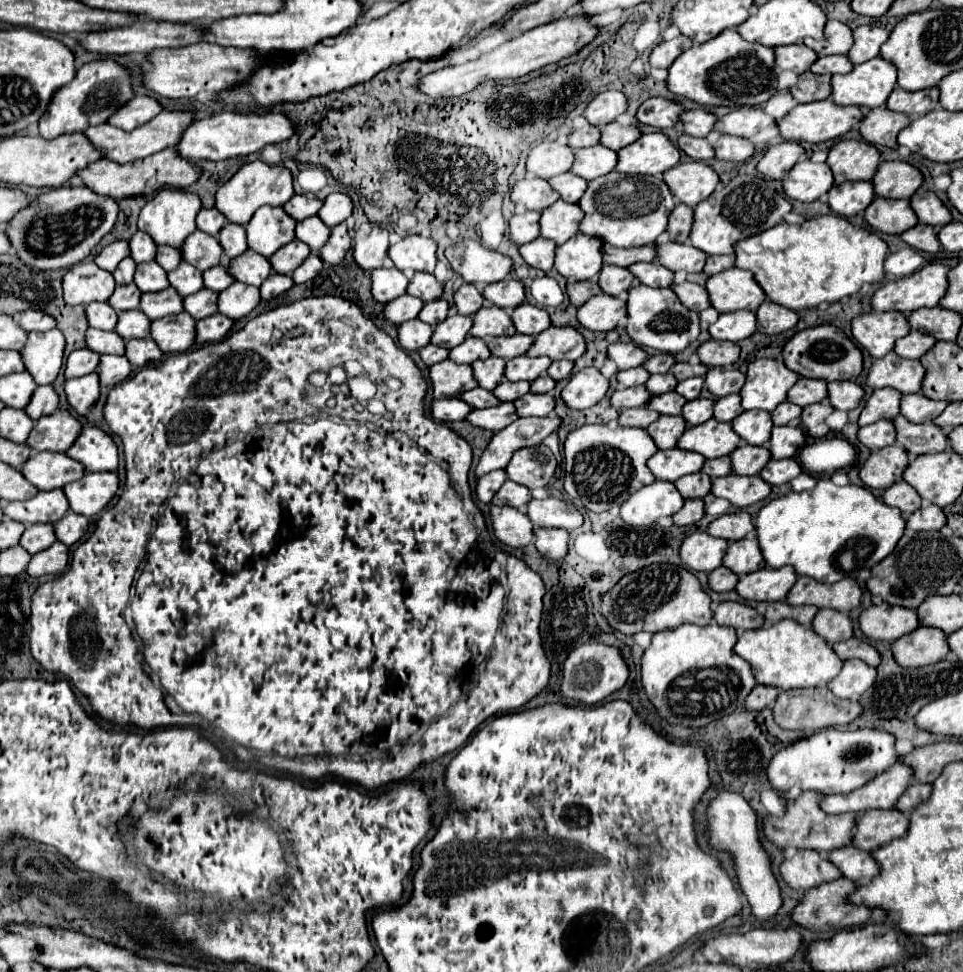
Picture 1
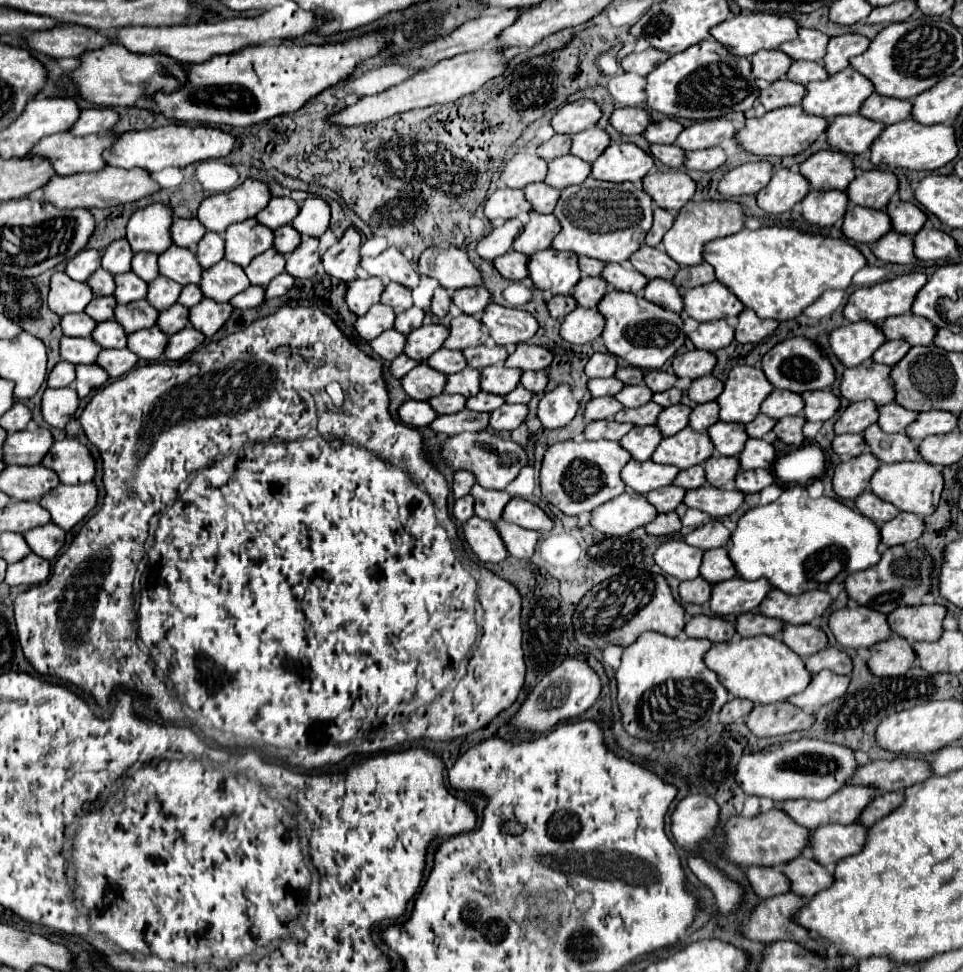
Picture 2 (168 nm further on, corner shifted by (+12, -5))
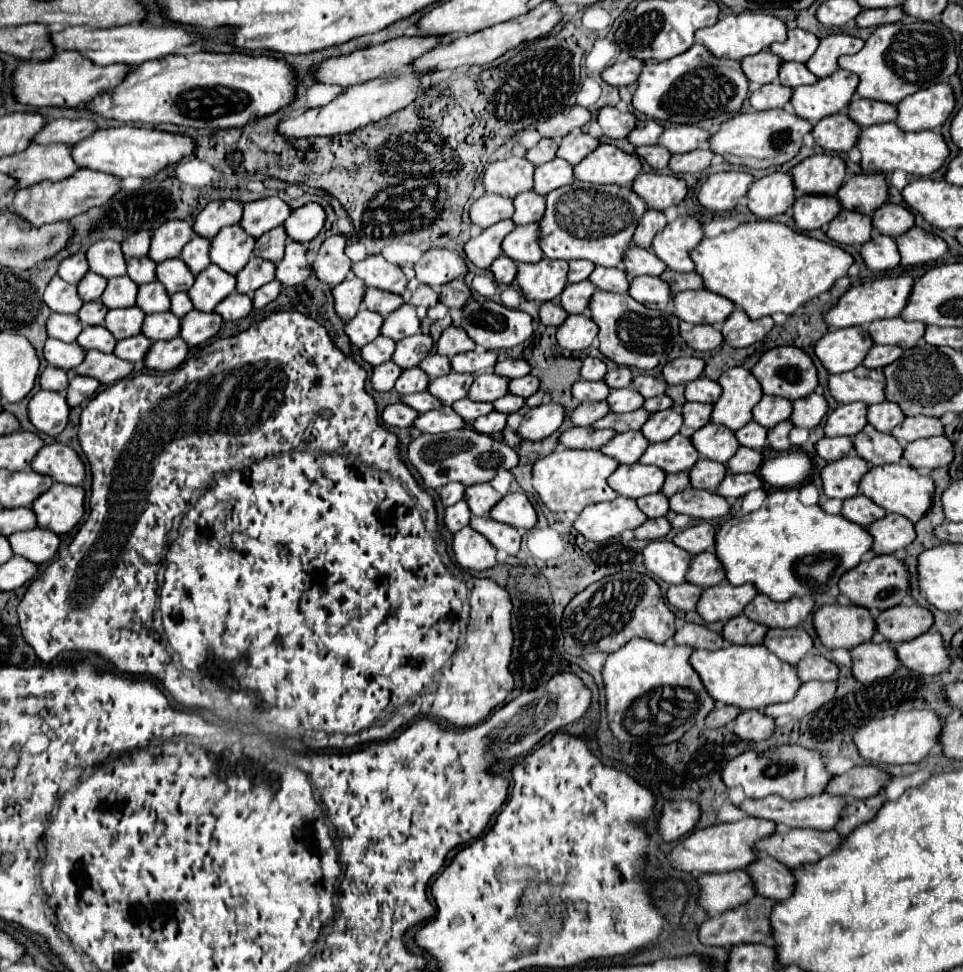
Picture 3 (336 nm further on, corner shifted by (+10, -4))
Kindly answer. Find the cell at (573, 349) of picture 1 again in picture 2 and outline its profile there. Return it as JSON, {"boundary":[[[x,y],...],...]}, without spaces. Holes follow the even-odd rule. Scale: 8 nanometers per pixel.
{"boundary":[[[519,344],[513,354],[507,356],[505,366],[507,368],[519,368],[519,370],[545,370],[553,360],[553,354],[541,346],[533,344]]]}

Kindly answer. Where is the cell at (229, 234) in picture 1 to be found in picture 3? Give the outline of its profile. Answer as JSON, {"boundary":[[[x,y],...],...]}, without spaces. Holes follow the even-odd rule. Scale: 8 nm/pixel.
{"boundary":[[[195,235],[195,237],[183,247],[181,259],[183,259],[183,261],[187,263],[187,267],[197,275],[197,273],[201,273],[203,269],[207,269],[207,267],[211,265],[209,249],[211,249],[211,239]]]}

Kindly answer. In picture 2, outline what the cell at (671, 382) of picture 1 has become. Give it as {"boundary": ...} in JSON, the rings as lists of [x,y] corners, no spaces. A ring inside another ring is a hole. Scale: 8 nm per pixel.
{"boundary":[[[625,386],[615,398],[623,404],[623,408],[639,408],[651,400],[653,392],[647,386]]]}

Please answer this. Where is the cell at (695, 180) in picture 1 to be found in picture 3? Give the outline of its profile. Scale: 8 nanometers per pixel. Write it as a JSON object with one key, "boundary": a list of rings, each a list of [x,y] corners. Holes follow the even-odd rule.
{"boundary":[[[641,173],[633,181],[633,191],[651,207],[651,209],[667,209],[671,205],[679,205],[687,197],[687,183],[675,175],[661,173]]]}

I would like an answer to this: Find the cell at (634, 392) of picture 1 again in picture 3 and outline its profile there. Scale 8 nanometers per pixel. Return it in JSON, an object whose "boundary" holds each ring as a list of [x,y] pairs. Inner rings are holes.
{"boundary":[[[589,401],[589,403],[581,403],[573,413],[571,413],[571,421],[577,427],[589,427],[593,425],[597,419],[605,417],[607,413],[611,413],[607,401]]]}

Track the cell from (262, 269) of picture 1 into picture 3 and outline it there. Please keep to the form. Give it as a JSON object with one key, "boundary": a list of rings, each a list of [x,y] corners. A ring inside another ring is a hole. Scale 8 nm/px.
{"boundary":[[[209,265],[197,275],[195,285],[189,289],[193,307],[199,311],[213,311],[227,295],[237,287],[237,279],[231,273],[223,273],[217,265]]]}

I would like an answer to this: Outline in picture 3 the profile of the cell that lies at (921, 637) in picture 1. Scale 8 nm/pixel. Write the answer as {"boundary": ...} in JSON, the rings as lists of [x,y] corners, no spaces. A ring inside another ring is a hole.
{"boundary":[[[889,641],[881,643],[861,643],[851,649],[853,657],[853,675],[857,681],[871,683],[883,677],[889,677],[899,667],[899,659],[895,657],[895,649]]]}

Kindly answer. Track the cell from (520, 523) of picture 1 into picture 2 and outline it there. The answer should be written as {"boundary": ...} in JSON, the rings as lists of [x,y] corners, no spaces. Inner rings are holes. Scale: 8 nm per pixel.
{"boundary":[[[473,516],[469,522],[463,524],[463,536],[471,548],[471,552],[479,558],[483,564],[495,564],[503,562],[507,556],[505,544],[501,542],[499,534],[493,530],[491,522],[485,522],[477,516]]]}

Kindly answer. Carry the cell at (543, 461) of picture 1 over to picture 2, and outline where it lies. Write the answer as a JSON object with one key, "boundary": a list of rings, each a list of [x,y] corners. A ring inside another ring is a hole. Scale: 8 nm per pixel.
{"boundary":[[[487,430],[481,432],[461,432],[447,438],[441,446],[445,464],[451,470],[467,470],[475,476],[477,484],[491,490],[505,490],[505,486],[515,480],[519,470],[527,464],[527,452],[513,440],[503,440]]]}

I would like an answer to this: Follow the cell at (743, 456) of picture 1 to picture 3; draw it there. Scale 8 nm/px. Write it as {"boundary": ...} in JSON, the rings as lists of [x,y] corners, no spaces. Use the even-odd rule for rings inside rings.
{"boundary":[[[699,459],[689,475],[691,475],[691,485],[695,489],[715,491],[719,487],[719,481],[723,481],[723,477],[727,475],[727,465],[709,459]]]}

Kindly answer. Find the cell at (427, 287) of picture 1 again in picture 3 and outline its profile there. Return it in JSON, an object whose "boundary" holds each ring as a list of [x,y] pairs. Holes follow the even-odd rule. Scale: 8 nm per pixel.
{"boundary":[[[367,289],[363,303],[369,311],[377,311],[383,317],[387,317],[391,311],[399,309],[399,305],[403,305],[405,299],[401,295],[387,293],[387,291],[381,291],[381,289]]]}

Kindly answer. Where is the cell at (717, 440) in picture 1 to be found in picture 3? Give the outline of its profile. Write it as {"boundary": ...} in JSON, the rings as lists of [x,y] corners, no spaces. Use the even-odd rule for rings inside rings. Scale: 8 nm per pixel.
{"boundary":[[[677,433],[669,441],[653,443],[639,461],[645,465],[657,465],[667,473],[679,473],[691,469],[697,459],[699,453],[695,453],[695,445],[691,445],[691,439]]]}

